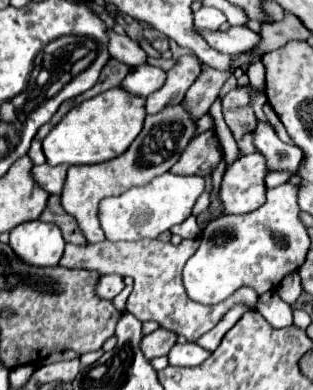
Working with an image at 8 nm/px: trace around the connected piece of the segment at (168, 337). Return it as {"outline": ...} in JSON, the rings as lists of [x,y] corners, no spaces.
{"outline":[[[158,328],[142,338],[142,352],[148,360],[156,356],[166,356],[170,348],[176,344],[178,334],[176,332],[166,332],[164,328]]]}

